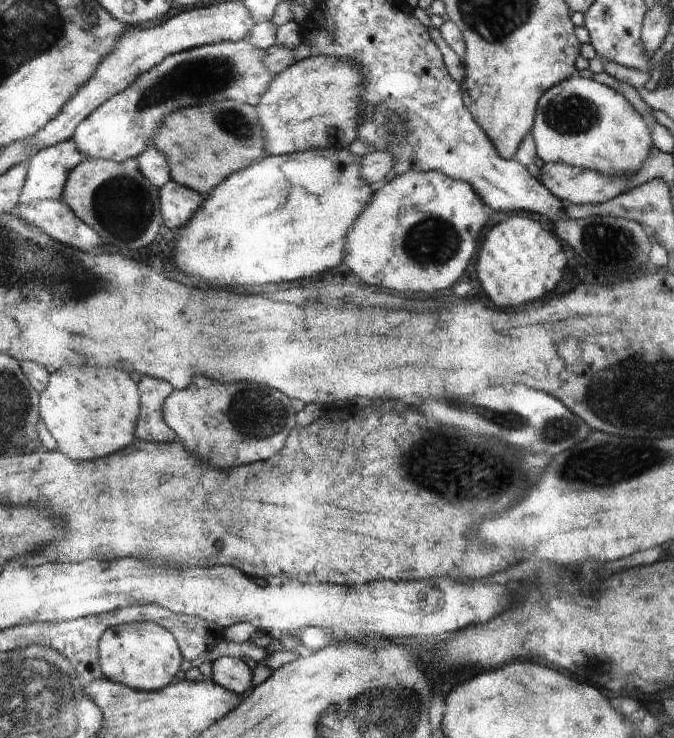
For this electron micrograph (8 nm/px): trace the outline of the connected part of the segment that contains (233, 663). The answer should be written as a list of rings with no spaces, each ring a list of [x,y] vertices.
[[[224,656],[212,663],[214,683],[223,686],[227,691],[242,695],[252,686],[252,669],[238,657]]]

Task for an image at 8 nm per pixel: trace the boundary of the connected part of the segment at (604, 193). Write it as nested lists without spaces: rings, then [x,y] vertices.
[[[544,163],[538,180],[555,196],[574,204],[602,204],[629,189],[629,176],[606,176],[566,163]]]

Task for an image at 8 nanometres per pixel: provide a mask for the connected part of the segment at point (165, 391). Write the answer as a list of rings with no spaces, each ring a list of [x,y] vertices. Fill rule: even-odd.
[[[146,376],[142,380],[141,420],[137,426],[137,439],[148,442],[176,442],[177,431],[166,420],[166,401],[174,394],[174,386],[168,380],[156,380]]]

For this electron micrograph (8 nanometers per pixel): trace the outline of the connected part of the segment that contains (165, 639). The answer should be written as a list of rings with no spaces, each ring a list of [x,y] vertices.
[[[156,622],[126,623],[109,628],[100,642],[100,666],[105,678],[142,691],[159,691],[171,685],[182,672],[184,659],[177,635]]]

